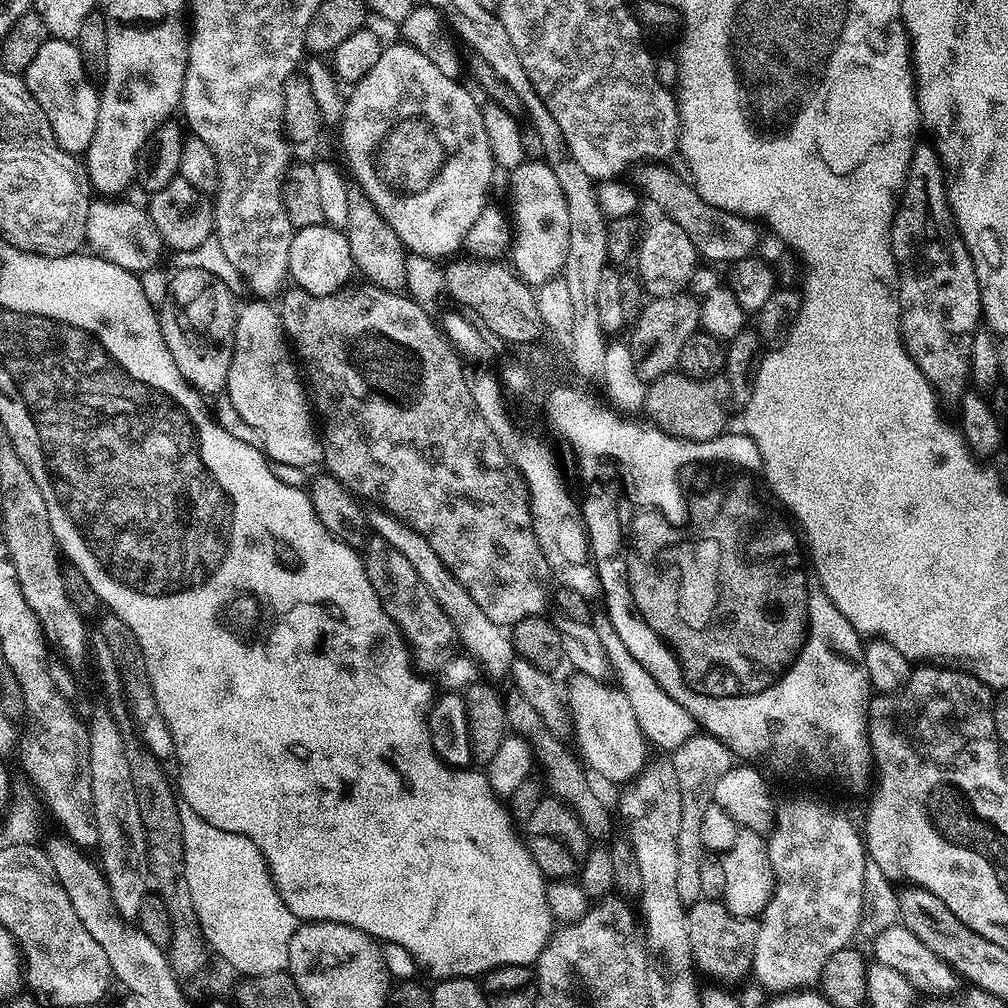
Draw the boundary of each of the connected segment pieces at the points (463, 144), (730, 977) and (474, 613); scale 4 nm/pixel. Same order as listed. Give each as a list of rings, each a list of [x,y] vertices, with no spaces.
[[[395,42],[396,44],[389,43],[382,50],[382,54],[378,58],[377,64],[370,69],[370,74],[366,74],[362,79],[359,80],[358,83],[355,84],[354,90],[349,91],[347,93],[346,99],[344,101],[344,117],[340,119],[340,123],[338,125],[338,131],[340,131],[340,148],[344,151],[344,160],[348,163],[347,171],[350,173],[352,171],[351,179],[355,184],[360,187],[361,191],[364,192],[366,198],[371,202],[374,206],[374,210],[378,210],[378,214],[382,214],[382,218],[386,218],[386,222],[390,226],[390,230],[394,230],[394,234],[398,234],[398,238],[402,243],[404,243],[405,249],[411,255],[414,256],[431,256],[433,258],[441,258],[440,256],[448,256],[451,257],[453,254],[451,252],[461,251],[464,235],[470,230],[470,226],[474,226],[475,219],[478,218],[478,214],[482,214],[482,210],[489,203],[488,200],[488,187],[492,184],[492,172],[494,173],[494,161],[492,155],[490,154],[490,142],[486,138],[486,128],[482,126],[482,114],[480,113],[481,105],[476,104],[474,102],[474,98],[467,90],[464,89],[463,83],[457,78],[446,78],[446,74],[442,74],[442,70],[438,70],[438,66],[434,66],[434,62],[430,62],[430,58],[426,58],[422,55],[418,50],[414,50],[414,46],[410,46],[409,44],[403,42]]]
[[[701,898],[687,905],[686,930],[692,951],[692,962],[697,973],[713,976],[713,981],[724,986],[736,984],[752,971],[752,955],[756,945],[757,921],[747,916],[735,916],[719,899]]]
[[[383,510],[369,511],[366,516],[366,524],[375,535],[386,538],[386,542],[390,542],[390,546],[402,550],[402,554],[408,559],[410,566],[414,566],[418,578],[422,578],[422,582],[426,582],[426,590],[430,590],[430,594],[434,594],[434,602],[438,602],[438,606],[442,606],[446,618],[450,618],[456,631],[459,647],[463,651],[465,648],[480,663],[480,668],[486,675],[507,677],[512,670],[512,661],[517,659],[516,651],[512,646],[511,631],[505,625],[486,618],[486,613],[478,607],[478,602],[474,602],[474,598],[470,598],[470,594],[466,594],[466,586],[462,586],[462,582],[458,582],[458,578],[454,578],[454,574],[450,574],[450,570],[446,570],[446,566],[442,566],[442,558],[438,558],[438,554],[434,554],[430,542],[426,542],[426,538],[422,538],[408,524],[402,523],[396,516],[391,516]]]

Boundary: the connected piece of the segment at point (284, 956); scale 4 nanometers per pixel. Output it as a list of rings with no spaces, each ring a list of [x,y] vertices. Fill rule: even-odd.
[[[192,820],[192,826],[188,824],[188,830],[182,830],[182,842],[187,846],[184,850],[184,862],[188,866],[191,866],[190,879],[192,889],[190,890],[190,893],[193,899],[194,910],[197,911],[198,922],[201,923],[202,934],[204,937],[207,937],[207,944],[211,948],[211,951],[215,953],[215,955],[217,952],[234,971],[241,972],[240,976],[244,978],[251,977],[253,974],[284,972],[288,966],[290,938],[294,938],[294,934],[298,927],[298,921],[294,913],[290,910],[290,906],[286,906],[286,902],[282,902],[282,898],[278,894],[278,890],[272,881],[272,875],[268,872],[268,863],[264,860],[264,855],[258,850],[258,846],[254,846],[254,842],[250,842],[250,838],[246,838],[242,834],[218,830],[218,828],[214,826],[210,826],[210,832],[206,832],[206,830],[204,830],[204,832],[198,832],[198,822],[196,822],[196,826],[194,826],[194,820]]]

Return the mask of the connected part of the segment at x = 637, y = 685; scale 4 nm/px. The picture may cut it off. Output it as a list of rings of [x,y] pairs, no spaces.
[[[596,610],[591,613],[590,624],[596,628],[598,637],[601,638],[611,675],[616,675],[615,683],[630,702],[638,726],[641,728],[641,734],[644,735],[647,743],[652,746],[657,744],[660,748],[671,750],[682,746],[682,742],[686,742],[691,736],[697,735],[696,719],[686,710],[682,710],[682,706],[678,706],[678,702],[674,702],[670,698],[670,694],[666,694],[666,690],[662,690],[662,686],[658,686],[654,682],[654,678],[650,678],[650,674],[642,666],[642,662],[638,662],[630,654],[630,650],[626,650],[626,642],[622,642],[622,638],[618,638],[618,630],[614,630],[610,618],[603,611]]]

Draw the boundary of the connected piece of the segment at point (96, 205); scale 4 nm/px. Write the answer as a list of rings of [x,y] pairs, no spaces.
[[[124,198],[93,199],[86,214],[84,238],[87,247],[106,262],[114,262],[114,266],[122,266],[122,270],[141,274],[161,263],[162,241],[144,208],[141,205],[139,208],[136,204],[127,204],[120,199]]]

